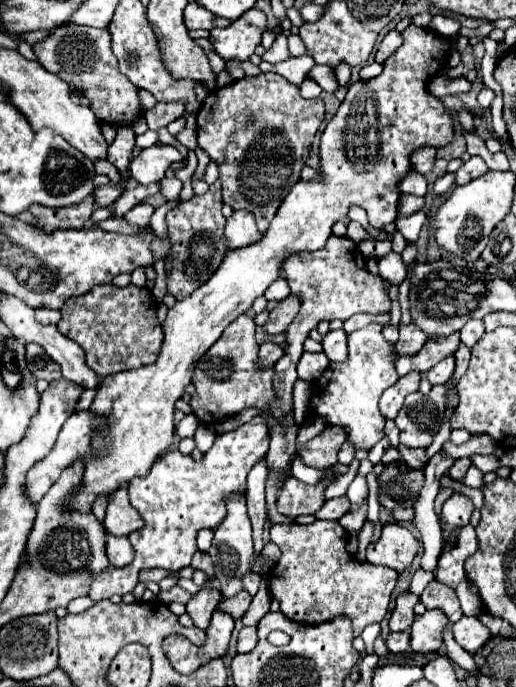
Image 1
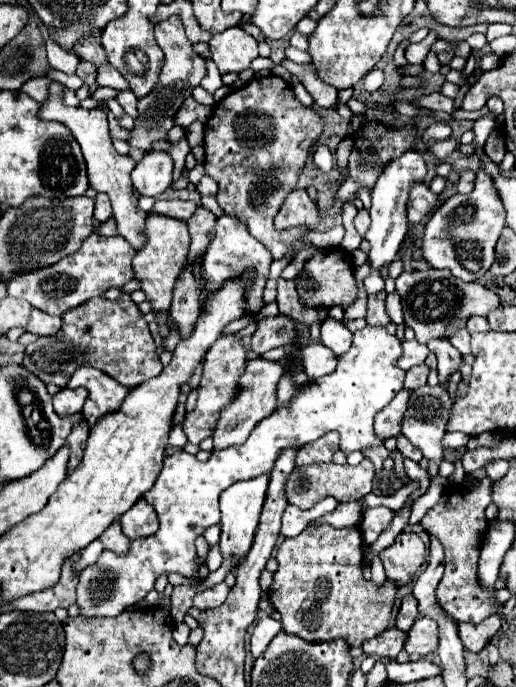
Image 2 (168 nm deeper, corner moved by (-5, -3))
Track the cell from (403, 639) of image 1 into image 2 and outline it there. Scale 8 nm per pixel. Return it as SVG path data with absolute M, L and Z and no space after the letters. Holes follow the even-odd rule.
M387 628L381 632L381 636L375 636L373 640L367 640L361 648L369 656L377 658L395 658L407 642L407 632L401 632L397 628Z

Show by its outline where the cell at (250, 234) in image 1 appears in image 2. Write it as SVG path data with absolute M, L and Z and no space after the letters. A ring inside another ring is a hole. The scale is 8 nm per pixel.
M221 216L217 220L217 232L213 242L207 248L207 254L203 258L203 276L207 278L209 290L219 288L227 278L235 276L235 274L243 274L249 270L257 270L259 280L257 284L253 284L253 290L249 292L249 312L257 312L259 308L263 308L263 288L265 288L265 280L269 274L269 264L273 262L273 256L269 256L269 250L249 234L249 228L241 222L235 220L233 216Z

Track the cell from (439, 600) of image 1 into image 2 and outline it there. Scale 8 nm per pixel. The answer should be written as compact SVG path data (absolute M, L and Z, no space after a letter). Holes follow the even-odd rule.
M485 478L477 484L475 490L465 490L465 486L447 486L449 490L441 496L441 500L423 516L421 526L437 536L445 548L445 574L437 586L437 602L439 606L451 614L457 622L481 622L483 618L491 616L493 610L499 608L499 602L493 600L491 594L483 592L475 582L479 548L483 536L487 532L487 518L485 508L491 504L491 480Z

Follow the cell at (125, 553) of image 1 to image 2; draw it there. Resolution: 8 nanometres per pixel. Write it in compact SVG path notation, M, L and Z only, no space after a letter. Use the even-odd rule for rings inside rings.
M119 520L113 522L103 534L101 534L101 542L105 546L105 550L111 550L119 556L125 556L125 552L129 552L129 546L131 546L131 540L121 532L121 524Z

